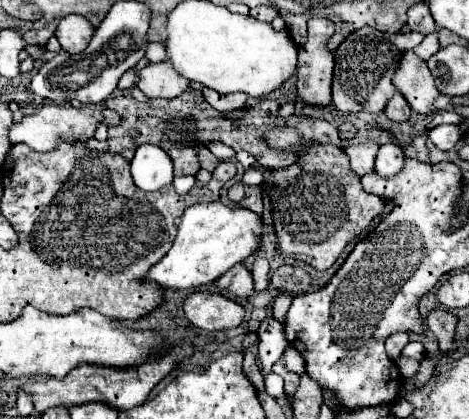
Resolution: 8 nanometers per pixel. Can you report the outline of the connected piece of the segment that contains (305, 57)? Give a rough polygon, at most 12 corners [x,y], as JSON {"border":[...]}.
{"border":[[308,21],[300,47],[298,97],[330,105],[334,23]]}

